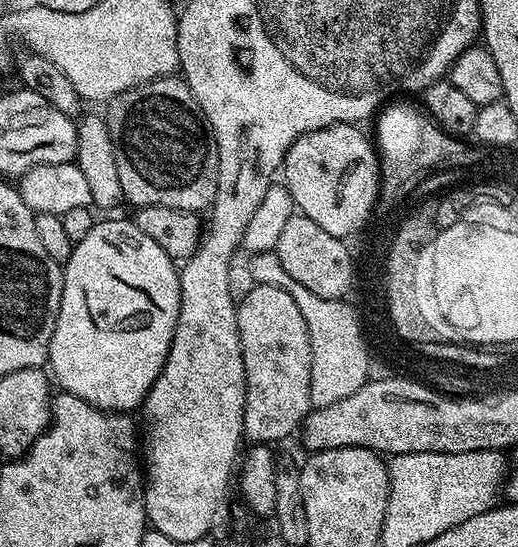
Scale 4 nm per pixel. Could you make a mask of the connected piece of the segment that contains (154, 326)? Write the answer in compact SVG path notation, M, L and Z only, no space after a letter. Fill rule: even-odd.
M132 218L129 219L105 219L94 222L91 233L83 237L83 241L73 244L71 257L63 265L63 278L61 281L61 304L55 321L55 329L51 333L49 342L48 370L52 378L61 386L60 390L66 395L74 395L91 405L95 405L100 411L115 411L118 413L133 413L144 404L151 385L161 376L163 365L167 361L167 353L171 349L171 341L175 337L175 325L179 321L179 305L181 304L181 276L178 264L143 229L137 227Z

